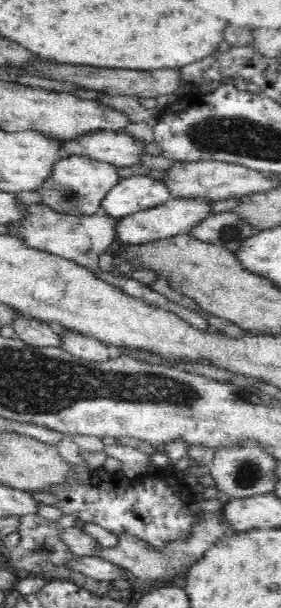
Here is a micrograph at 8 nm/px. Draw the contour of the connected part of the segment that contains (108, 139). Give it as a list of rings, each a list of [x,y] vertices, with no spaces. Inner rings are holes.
[[[92,130],[70,140],[60,140],[58,150],[64,150],[69,157],[86,157],[122,168],[140,162],[143,144],[123,130]]]

